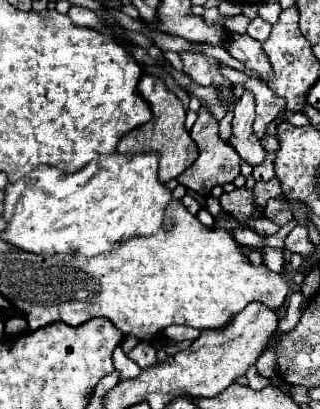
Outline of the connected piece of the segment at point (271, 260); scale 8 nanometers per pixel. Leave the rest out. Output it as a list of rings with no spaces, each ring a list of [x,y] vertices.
[[[262,248],[264,252],[264,264],[272,270],[272,272],[280,272],[284,258],[282,258],[282,250],[280,248]]]

